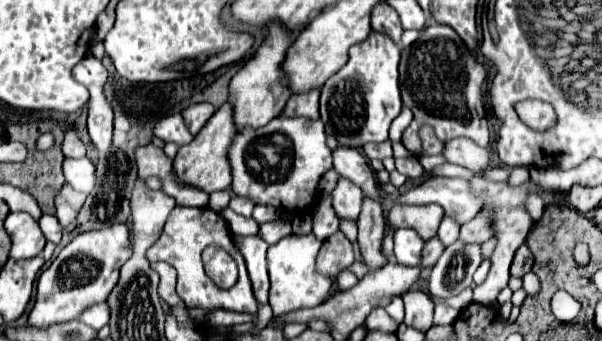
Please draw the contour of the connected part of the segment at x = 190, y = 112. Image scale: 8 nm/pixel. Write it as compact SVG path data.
M196 103L196 105L190 105L188 109L184 109L182 117L184 117L186 127L190 129L190 133L196 135L206 125L210 115L214 115L214 111L216 109L210 103Z

